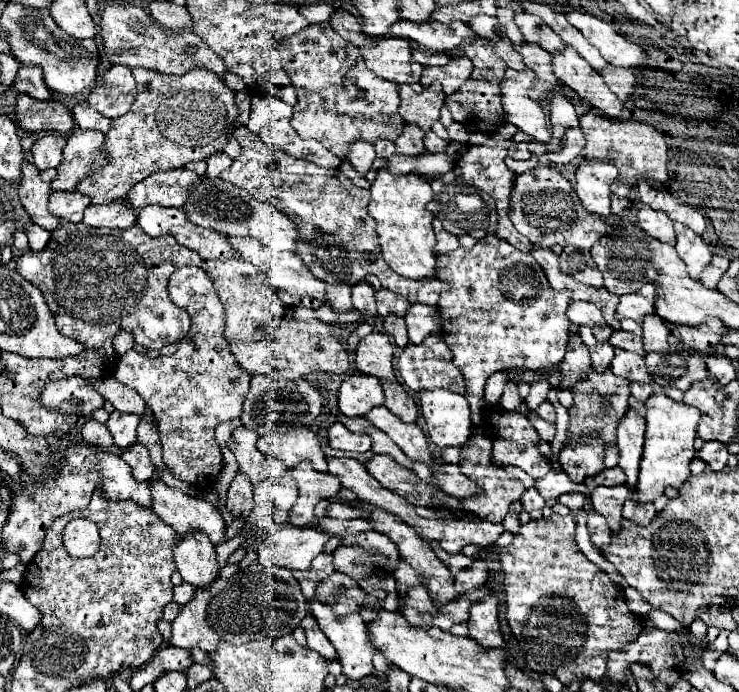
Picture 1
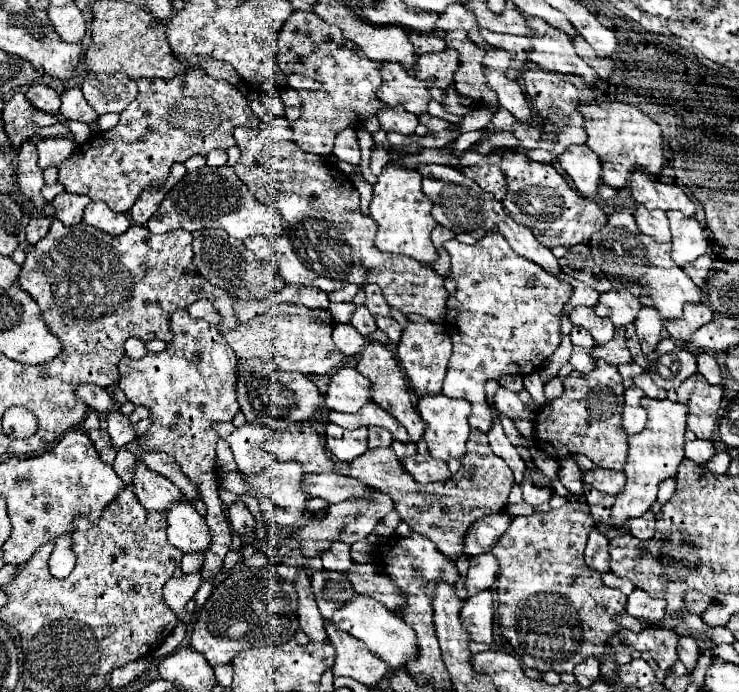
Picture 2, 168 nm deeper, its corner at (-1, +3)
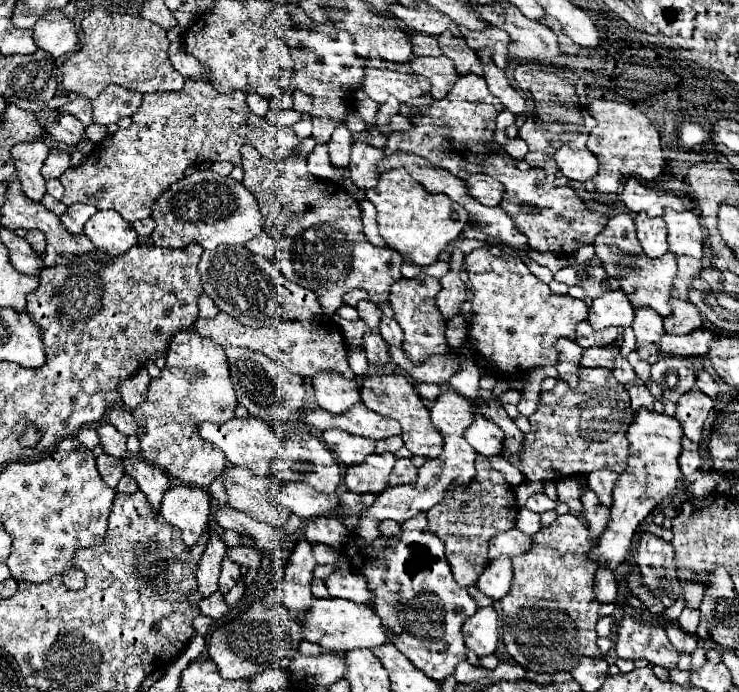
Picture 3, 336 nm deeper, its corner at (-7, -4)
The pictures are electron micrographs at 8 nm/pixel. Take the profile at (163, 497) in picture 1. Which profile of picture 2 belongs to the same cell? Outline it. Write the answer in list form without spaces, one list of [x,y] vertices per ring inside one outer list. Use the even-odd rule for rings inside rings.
[[[137,460],[133,488],[135,488],[135,496],[147,510],[165,512],[171,502],[185,500],[185,496],[179,492],[179,488],[175,488],[175,484],[171,484],[165,476],[151,472],[141,460]]]

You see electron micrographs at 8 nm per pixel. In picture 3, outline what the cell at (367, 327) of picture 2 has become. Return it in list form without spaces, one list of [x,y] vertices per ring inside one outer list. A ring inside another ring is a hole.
[[[377,331],[365,333],[363,337],[363,349],[367,353],[369,365],[381,367],[385,363],[389,363],[389,355],[387,355],[387,343],[381,339],[381,335]]]

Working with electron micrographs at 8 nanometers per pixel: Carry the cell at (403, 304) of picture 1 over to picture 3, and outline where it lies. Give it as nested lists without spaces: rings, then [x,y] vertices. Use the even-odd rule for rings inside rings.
[[[359,301],[357,313],[359,313],[361,319],[367,321],[367,325],[369,325],[371,329],[375,329],[375,327],[381,323],[381,317],[383,317],[381,309],[379,309],[375,303],[371,303],[371,301]]]

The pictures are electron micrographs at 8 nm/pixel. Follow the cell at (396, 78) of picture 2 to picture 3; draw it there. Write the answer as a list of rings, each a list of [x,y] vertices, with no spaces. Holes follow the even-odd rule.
[[[370,57],[372,63],[382,63],[381,67],[367,67],[367,79],[363,91],[377,103],[385,103],[389,95],[397,97],[401,103],[419,99],[425,95],[417,79],[411,79],[411,75],[403,75],[399,71],[391,71],[385,67],[385,61],[379,57]]]

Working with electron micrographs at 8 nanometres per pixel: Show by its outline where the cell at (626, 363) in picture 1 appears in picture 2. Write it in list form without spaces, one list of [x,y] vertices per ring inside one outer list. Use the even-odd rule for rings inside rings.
[[[613,336],[613,340],[609,340],[607,344],[595,346],[595,348],[591,350],[591,356],[595,356],[595,360],[597,360],[597,358],[603,358],[605,362],[609,362],[609,364],[613,364],[613,366],[621,366],[621,364],[633,362],[631,352],[627,350],[623,336]]]

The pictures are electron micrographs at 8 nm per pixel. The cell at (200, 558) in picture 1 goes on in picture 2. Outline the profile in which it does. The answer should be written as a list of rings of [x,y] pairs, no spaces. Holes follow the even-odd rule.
[[[187,500],[171,504],[165,512],[169,542],[181,552],[205,552],[211,536],[205,518]]]

